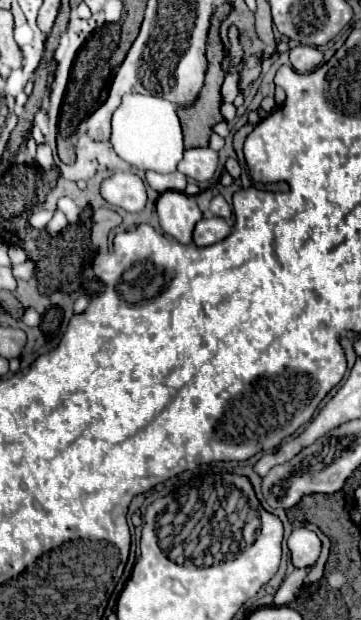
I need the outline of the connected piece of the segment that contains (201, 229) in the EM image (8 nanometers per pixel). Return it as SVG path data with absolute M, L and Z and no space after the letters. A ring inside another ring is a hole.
M213 216L213 218L203 218L197 222L195 226L195 232L193 232L193 242L197 246L211 246L219 240L223 240L227 234L231 232L227 220L219 218L219 216ZM225 228L225 232L223 232Z

